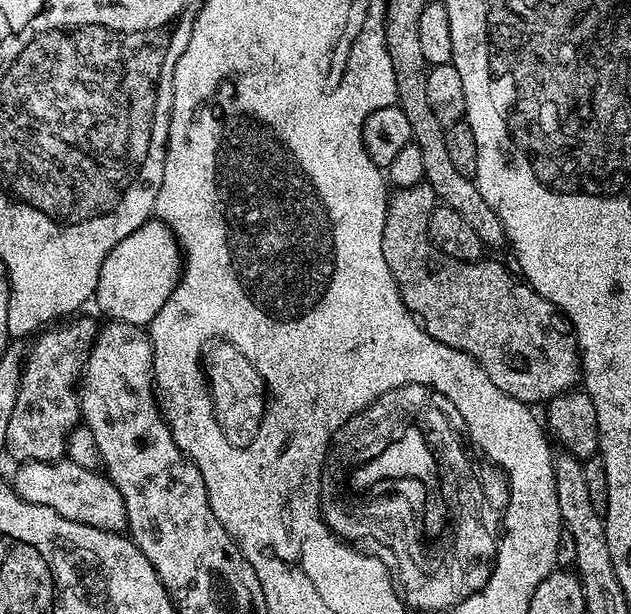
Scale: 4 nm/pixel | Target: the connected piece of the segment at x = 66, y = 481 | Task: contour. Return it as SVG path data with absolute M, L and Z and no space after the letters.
M67 458L54 462L25 460L17 468L20 469L10 476L10 483L18 498L38 506L50 506L50 510L62 514L62 518L70 518L70 522L94 526L98 530L123 533L127 529L126 502L122 502L118 486L97 469L74 466Z

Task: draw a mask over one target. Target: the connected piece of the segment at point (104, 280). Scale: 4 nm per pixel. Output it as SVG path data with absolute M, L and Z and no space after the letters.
M149 218L134 230L134 234L126 234L126 238L106 254L106 262L102 262L102 270L98 274L94 304L108 315L109 321L147 326L178 286L183 267L179 240L167 224Z

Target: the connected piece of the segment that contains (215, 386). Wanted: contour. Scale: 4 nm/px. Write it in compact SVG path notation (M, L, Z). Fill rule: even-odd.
M236 344L220 346L202 346L197 355L200 380L205 385L204 391L212 396L212 415L215 416L220 434L229 438L242 438L242 448L238 454L248 454L254 448L254 442L260 439L263 418L268 413L268 406L262 406L262 386L260 386L260 364L250 360L242 348ZM236 396L240 396L240 408L232 408Z

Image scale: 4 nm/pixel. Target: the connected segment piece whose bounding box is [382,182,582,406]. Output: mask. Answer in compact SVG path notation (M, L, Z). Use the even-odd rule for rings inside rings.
M423 182L409 188L396 188L388 197L386 226L382 230L382 254L386 258L386 266L390 266L390 274L400 285L400 297L404 299L404 305L412 311L413 316L422 321L425 330L440 344L454 346L454 350L462 350L468 356L474 357L482 366L482 370L486 370L490 382L494 382L494 386L498 386L498 390L510 394L510 398L518 398L518 402L537 406L536 404L543 405L545 402L553 400L555 396L561 396L564 392L573 391L581 383L582 373L580 371L580 344L576 341L576 333L572 331L571 324L568 323L559 308L555 308L550 301L538 295L523 279L517 278L515 275L512 277L508 273L506 265L499 264L496 260L488 260L489 258L459 260L442 254L442 250L438 250L438 246L434 246L428 233L428 216L432 213L436 203L437 198L434 190L429 184Z

